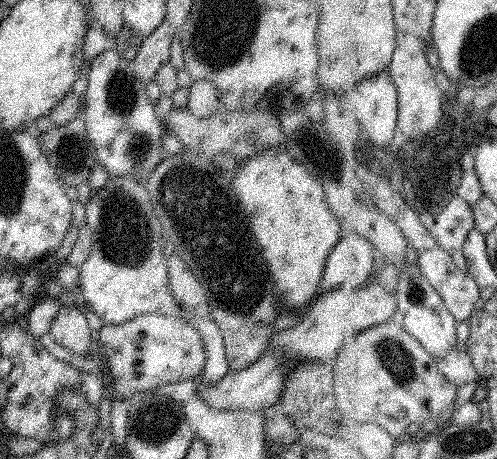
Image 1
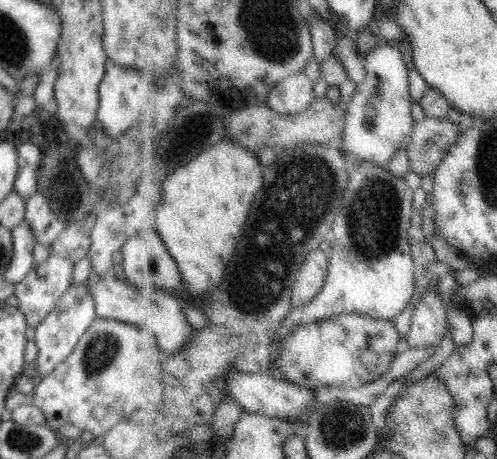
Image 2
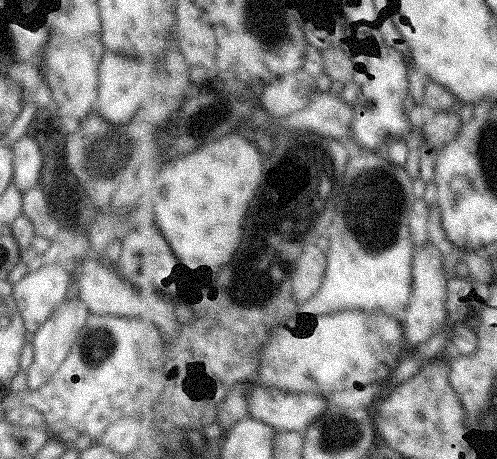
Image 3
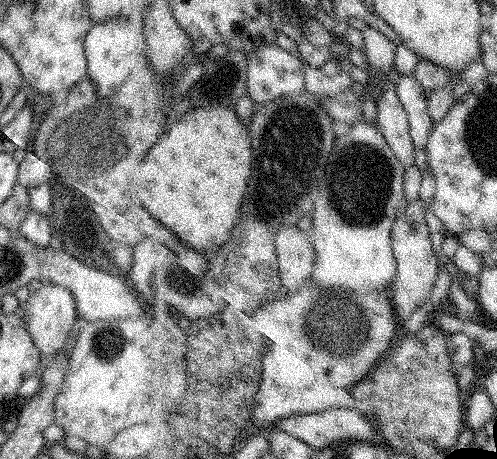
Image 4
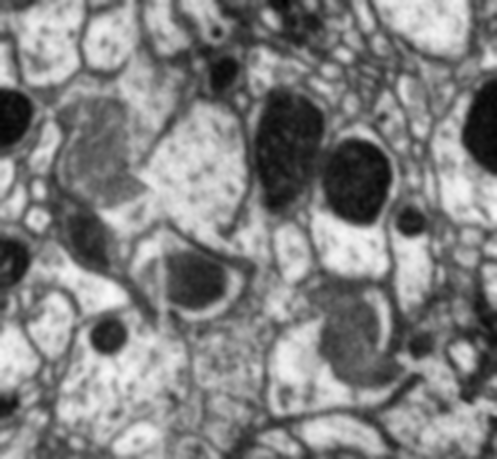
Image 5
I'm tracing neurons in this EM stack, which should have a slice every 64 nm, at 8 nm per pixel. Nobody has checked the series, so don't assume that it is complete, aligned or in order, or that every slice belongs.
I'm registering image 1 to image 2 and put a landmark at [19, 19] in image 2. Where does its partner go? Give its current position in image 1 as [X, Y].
[477, 19]

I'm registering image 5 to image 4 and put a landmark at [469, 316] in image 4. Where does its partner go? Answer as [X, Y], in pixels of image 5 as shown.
[467, 317]

